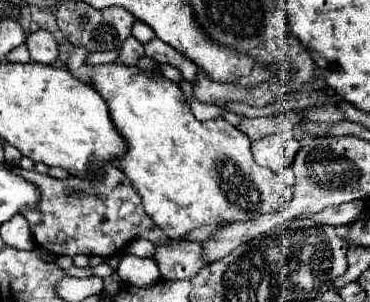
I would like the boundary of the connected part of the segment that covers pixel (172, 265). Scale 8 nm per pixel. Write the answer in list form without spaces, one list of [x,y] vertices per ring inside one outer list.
[[[198,242],[158,246],[156,262],[164,280],[190,280],[204,266],[208,266],[208,262],[204,260],[204,248]]]

